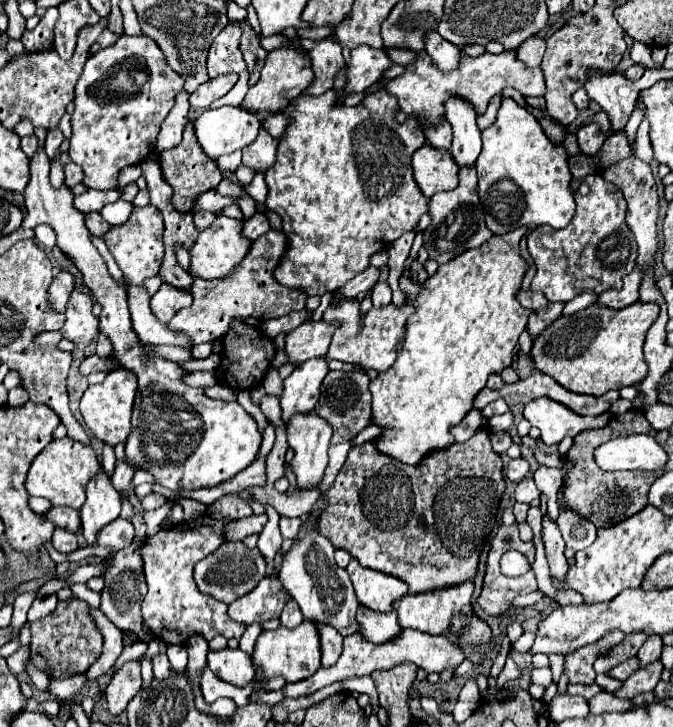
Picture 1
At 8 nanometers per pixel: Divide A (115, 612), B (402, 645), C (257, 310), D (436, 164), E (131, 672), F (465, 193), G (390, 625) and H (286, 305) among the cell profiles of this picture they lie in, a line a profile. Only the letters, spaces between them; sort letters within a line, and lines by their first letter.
A
B
C H
D
E
F
G

